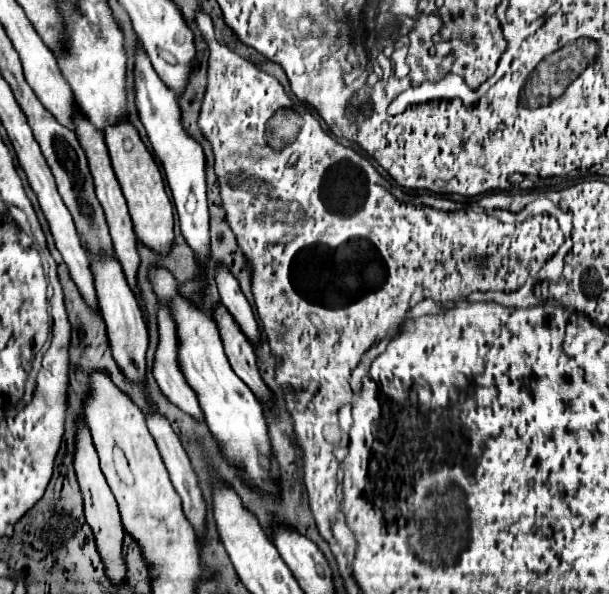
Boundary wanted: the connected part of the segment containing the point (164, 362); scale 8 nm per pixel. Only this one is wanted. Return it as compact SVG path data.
M167 306L159 308L159 348L155 354L155 366L153 376L163 390L163 394L177 404L183 412L193 416L197 422L205 422L203 412L199 410L199 402L195 398L195 392L183 382L183 374L179 374L179 358L175 358L175 324L171 322L171 314L167 314Z

